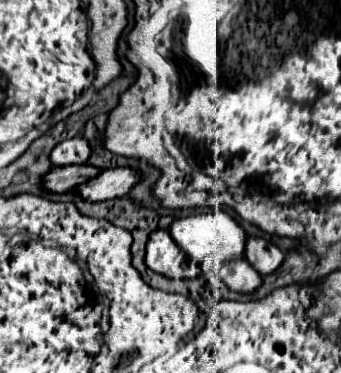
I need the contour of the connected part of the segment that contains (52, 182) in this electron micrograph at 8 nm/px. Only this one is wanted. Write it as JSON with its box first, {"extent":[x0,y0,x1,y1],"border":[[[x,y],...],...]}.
{"extent":[43,165,101,193],"border":[[[69,165],[69,167],[53,167],[47,177],[43,177],[43,189],[51,193],[67,193],[75,185],[93,179],[101,169],[89,165]]]}

